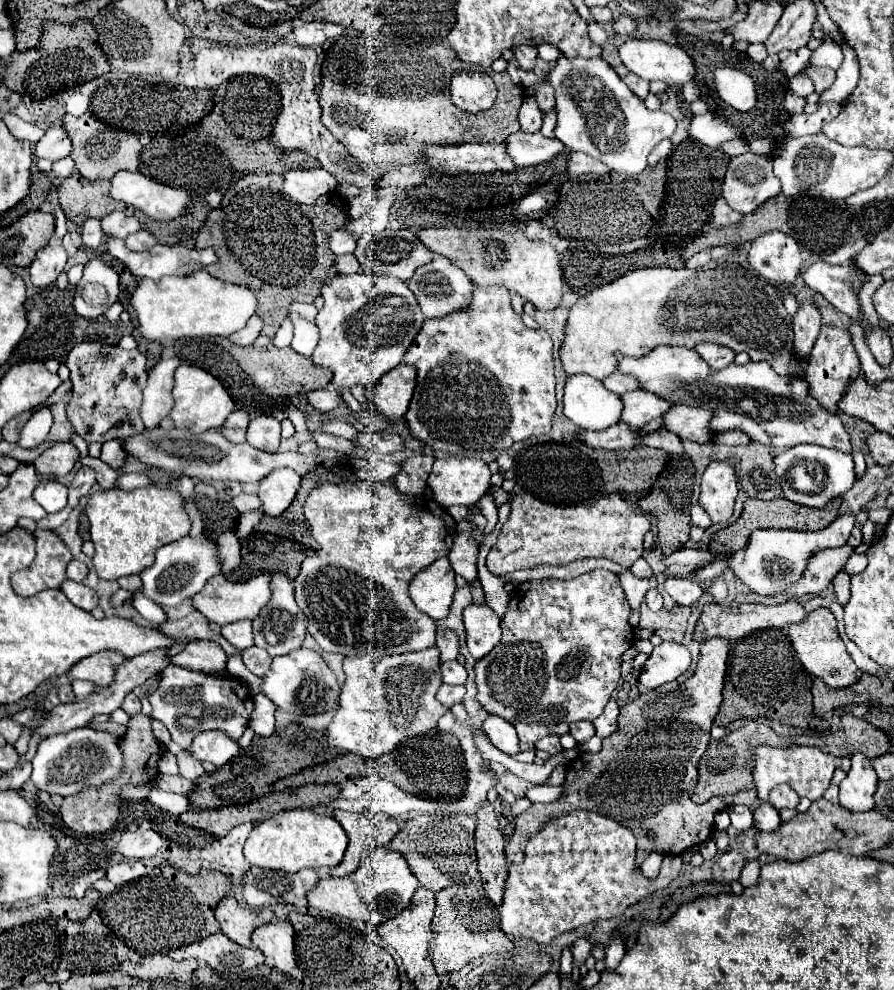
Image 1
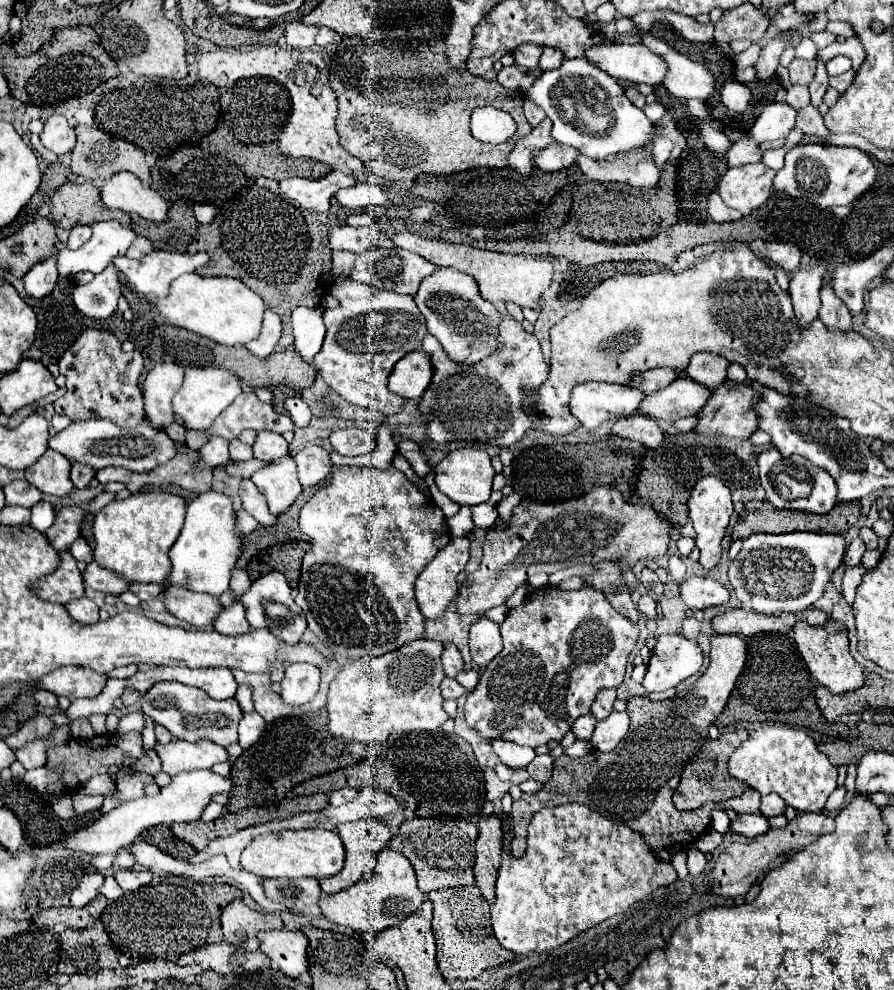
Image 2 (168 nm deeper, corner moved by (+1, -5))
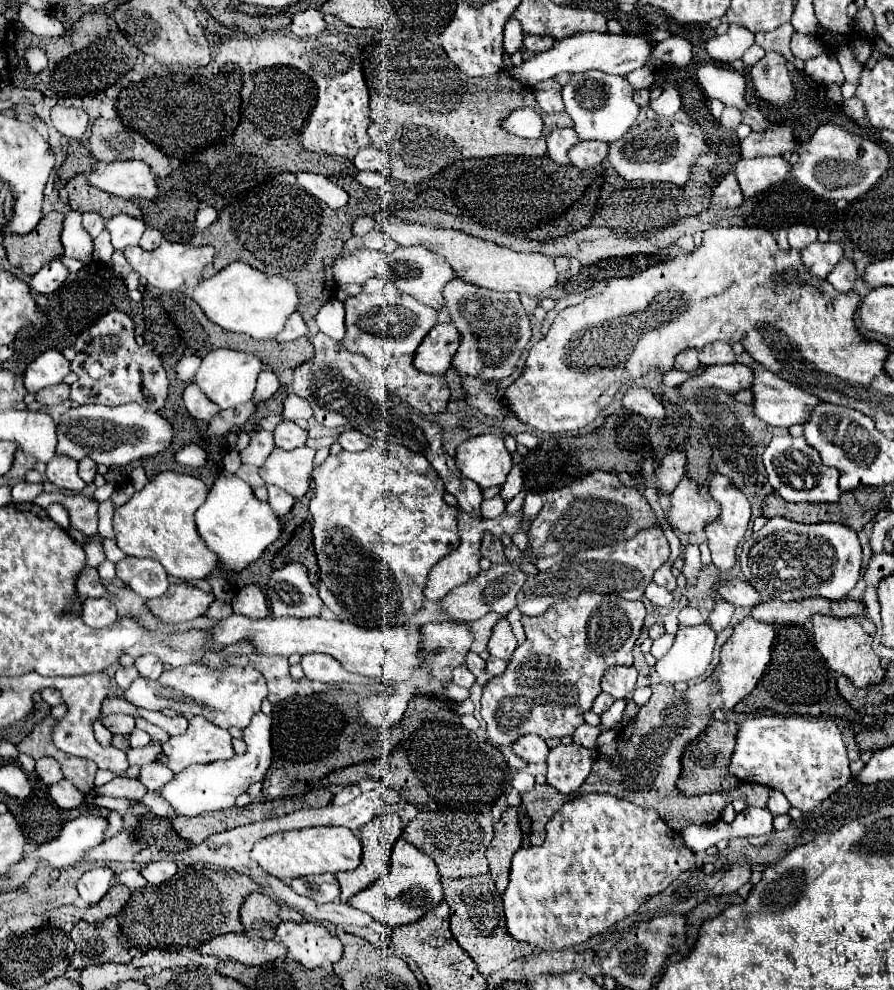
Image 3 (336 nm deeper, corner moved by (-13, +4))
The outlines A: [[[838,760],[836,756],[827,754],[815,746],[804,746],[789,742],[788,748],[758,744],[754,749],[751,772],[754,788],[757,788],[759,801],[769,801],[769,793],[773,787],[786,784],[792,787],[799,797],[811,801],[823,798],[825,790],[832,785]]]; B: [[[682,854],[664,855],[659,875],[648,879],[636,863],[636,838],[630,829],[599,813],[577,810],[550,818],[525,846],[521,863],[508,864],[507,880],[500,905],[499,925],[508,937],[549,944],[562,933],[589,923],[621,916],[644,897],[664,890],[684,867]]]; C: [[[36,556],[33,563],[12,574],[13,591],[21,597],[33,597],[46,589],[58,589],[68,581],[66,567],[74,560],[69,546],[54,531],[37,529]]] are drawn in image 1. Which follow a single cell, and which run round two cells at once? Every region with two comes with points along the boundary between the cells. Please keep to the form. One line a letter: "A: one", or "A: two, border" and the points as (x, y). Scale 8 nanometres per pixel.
A: one
B: one
C: one

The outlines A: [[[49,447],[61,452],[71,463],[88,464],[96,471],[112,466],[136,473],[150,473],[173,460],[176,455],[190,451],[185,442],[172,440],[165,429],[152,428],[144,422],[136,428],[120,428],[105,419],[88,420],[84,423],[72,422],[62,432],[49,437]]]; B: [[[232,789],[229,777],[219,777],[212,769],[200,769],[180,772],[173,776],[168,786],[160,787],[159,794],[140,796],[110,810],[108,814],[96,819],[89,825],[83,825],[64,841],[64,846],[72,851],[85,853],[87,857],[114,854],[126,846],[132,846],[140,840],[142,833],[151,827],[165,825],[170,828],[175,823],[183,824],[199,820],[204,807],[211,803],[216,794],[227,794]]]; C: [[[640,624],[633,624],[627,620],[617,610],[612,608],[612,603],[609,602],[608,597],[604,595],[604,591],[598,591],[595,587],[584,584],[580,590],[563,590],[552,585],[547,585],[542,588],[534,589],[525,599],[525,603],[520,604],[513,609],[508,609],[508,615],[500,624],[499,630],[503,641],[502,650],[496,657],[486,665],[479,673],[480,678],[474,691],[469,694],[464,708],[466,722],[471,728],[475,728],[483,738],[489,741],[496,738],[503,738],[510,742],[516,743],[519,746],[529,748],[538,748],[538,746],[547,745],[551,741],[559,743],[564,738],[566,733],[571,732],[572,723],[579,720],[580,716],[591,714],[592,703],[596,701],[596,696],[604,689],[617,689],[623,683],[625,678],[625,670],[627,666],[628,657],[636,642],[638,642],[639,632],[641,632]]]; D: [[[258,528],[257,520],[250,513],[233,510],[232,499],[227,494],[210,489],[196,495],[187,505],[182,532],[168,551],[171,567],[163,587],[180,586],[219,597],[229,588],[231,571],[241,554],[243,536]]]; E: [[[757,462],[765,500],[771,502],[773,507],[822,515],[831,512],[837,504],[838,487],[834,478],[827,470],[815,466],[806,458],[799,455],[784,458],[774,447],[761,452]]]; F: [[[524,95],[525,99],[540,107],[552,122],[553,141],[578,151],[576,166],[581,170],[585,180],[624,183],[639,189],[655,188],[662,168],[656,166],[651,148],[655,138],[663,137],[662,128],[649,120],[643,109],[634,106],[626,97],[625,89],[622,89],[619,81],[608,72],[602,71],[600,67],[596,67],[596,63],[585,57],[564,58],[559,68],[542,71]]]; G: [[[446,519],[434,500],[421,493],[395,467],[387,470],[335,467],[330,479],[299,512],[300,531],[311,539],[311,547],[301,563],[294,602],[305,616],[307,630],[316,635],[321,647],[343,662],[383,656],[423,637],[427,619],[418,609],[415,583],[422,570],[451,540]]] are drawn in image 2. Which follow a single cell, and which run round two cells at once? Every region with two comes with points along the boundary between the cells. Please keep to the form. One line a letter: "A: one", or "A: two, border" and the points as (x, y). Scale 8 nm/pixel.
A: one
B: one
C: one
D: two, border (235, 511), (234, 530), (242, 536)
E: one
F: two, border (650, 149), (639, 148), (622, 156), (611, 156), (604, 160), (579, 155)
G: one

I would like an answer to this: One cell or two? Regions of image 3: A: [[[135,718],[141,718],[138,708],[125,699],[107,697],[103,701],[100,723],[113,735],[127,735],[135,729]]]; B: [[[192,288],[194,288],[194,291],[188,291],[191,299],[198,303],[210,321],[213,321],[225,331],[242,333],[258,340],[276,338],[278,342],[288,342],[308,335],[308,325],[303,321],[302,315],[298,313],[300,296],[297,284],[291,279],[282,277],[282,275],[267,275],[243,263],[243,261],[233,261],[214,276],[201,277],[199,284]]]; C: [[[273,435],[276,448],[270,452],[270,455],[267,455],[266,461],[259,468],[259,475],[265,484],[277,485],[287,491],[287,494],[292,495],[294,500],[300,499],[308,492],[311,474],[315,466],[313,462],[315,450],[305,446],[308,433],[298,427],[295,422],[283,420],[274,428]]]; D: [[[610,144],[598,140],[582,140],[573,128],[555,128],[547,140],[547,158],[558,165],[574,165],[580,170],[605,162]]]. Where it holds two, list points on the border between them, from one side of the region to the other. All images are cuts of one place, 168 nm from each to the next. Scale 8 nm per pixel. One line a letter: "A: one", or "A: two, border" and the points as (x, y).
A: two, border (101, 714), (124, 712), (135, 717)
B: two, border (297, 310), (287, 319), (282, 330), (274, 337)
C: two, border (304, 446), (291, 449), (276, 447)
D: two, border (582, 140), (568, 151), (570, 163)

